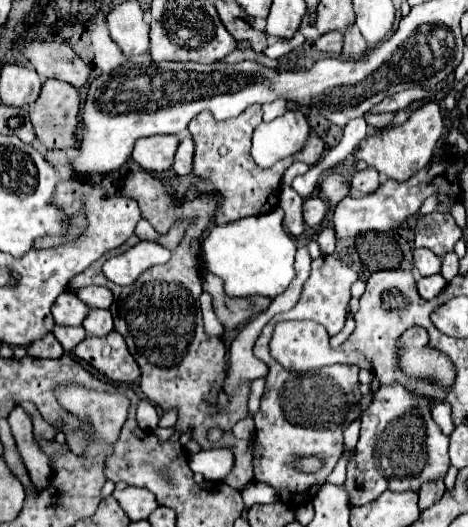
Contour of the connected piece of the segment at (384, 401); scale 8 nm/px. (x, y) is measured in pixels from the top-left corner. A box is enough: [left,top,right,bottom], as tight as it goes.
[344,382,450,506]

